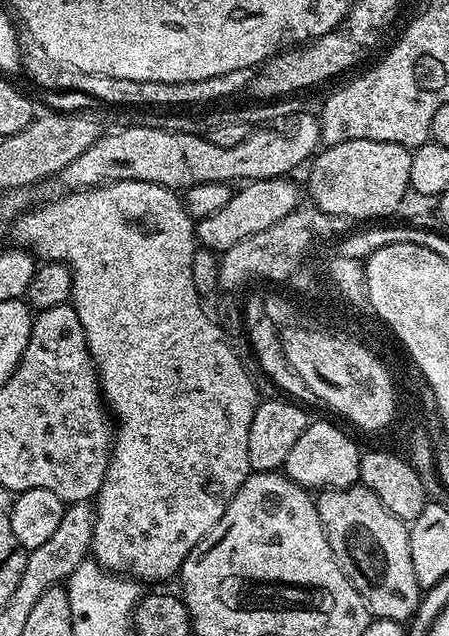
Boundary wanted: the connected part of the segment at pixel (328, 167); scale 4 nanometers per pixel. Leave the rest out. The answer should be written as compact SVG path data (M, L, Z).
M348 140L344 144L336 144L335 146L326 146L319 149L315 153L310 166L310 194L314 197L313 205L326 213L334 216L352 216L355 220L362 218L378 218L374 220L386 220L389 214L394 214L398 210L398 205L405 200L406 194L410 190L410 173L412 172L412 150L409 146L401 146L400 144L388 144L380 140Z

